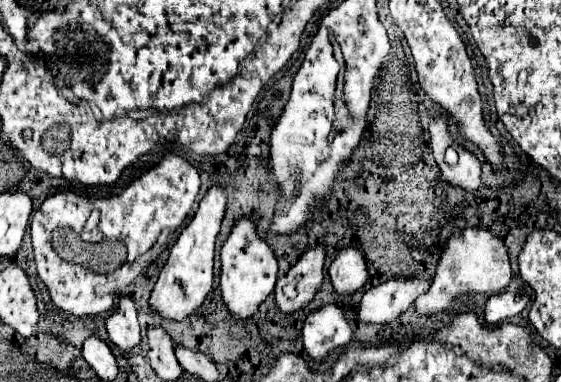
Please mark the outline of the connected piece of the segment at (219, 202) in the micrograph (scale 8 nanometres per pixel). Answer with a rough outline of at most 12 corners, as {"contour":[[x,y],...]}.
{"contour":[[213,186],[171,248],[149,308],[183,322],[213,286],[225,192]]}

